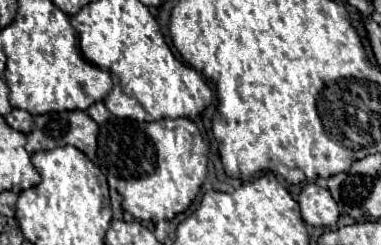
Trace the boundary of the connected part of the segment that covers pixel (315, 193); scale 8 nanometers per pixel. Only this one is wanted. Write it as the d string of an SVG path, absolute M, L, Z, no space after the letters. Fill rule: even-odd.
M307 184L303 188L303 192L299 194L299 206L303 220L311 226L333 228L339 220L339 208L333 196L317 184Z

